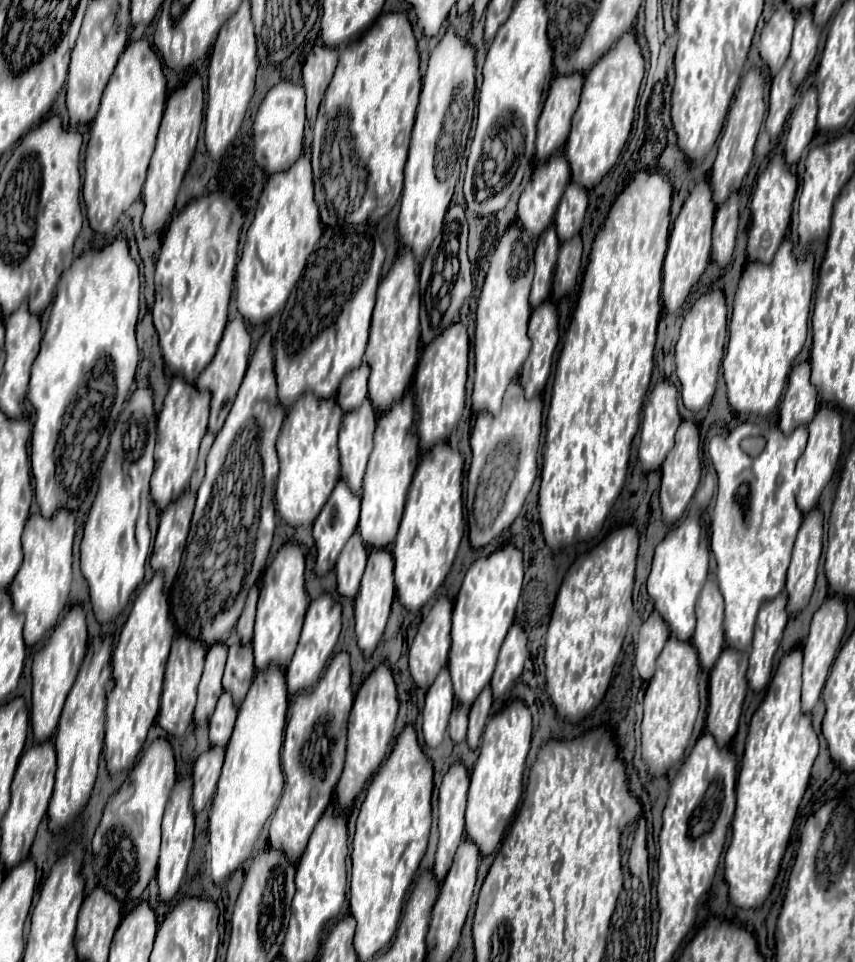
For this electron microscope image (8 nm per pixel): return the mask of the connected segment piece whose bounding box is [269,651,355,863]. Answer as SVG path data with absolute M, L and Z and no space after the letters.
M337 653L321 681L311 693L291 701L281 763L285 773L285 791L269 823L269 843L281 849L293 863L297 863L307 847L315 823L331 803L333 787L341 775L347 745L347 719L353 707L355 693L351 689L349 653Z

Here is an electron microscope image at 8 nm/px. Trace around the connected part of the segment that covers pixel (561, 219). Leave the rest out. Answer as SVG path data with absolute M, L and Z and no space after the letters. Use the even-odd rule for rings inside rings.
M569 183L555 215L555 227L557 227L557 235L561 241L567 241L581 231L587 205L589 205L587 191L581 189L579 185Z

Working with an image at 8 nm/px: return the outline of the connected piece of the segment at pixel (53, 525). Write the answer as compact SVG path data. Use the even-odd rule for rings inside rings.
M61 509L51 519L45 519L41 515L31 515L25 533L23 533L23 565L11 583L11 601L13 611L23 613L25 619L25 643L33 647L39 643L45 633L49 633L59 615L69 605L71 595L71 583L73 583L73 541L75 541L75 517Z

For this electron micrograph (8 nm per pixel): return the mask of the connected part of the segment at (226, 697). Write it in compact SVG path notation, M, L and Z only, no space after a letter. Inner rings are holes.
M225 691L217 703L217 709L209 723L209 739L213 747L227 747L237 719L237 707L231 701L231 695Z

